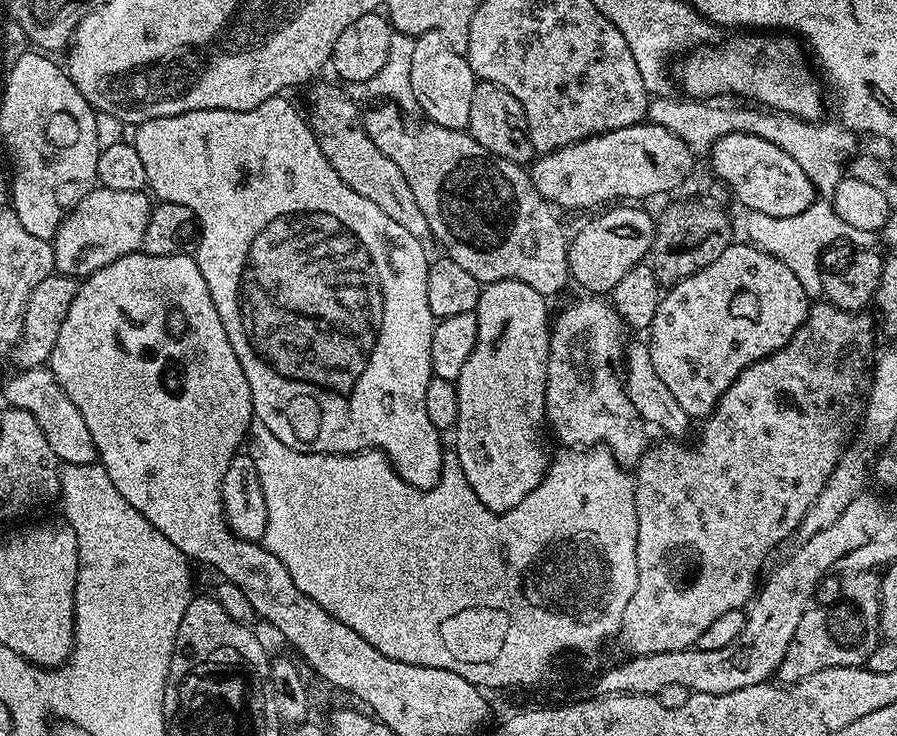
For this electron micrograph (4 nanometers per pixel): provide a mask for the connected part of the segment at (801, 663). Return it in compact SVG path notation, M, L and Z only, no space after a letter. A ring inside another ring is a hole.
M875 571L854 572L843 577L844 585L840 588L840 600L833 604L824 604L821 608L809 606L798 622L798 630L794 630L794 638L790 638L790 646L786 646L786 658L778 666L775 679L787 686L802 682L802 678L810 678L810 674L818 674L818 670L827 668L858 668L867 665L870 654L881 643L880 634L880 581Z

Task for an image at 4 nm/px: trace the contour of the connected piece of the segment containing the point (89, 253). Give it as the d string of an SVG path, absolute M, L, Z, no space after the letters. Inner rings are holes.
M93 187L60 222L54 237L55 271L61 276L83 278L118 258L141 251L142 234L146 234L146 222L150 222L153 207L147 191Z

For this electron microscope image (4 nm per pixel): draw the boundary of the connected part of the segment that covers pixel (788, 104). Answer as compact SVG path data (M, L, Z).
M736 34L733 36L736 36L733 40L725 39L715 46L704 46L685 55L689 56L680 64L680 84L684 87L685 97L720 98L716 96L722 95L723 92L733 92L736 96L749 96L752 99L749 101L785 116L796 116L800 120L813 122L821 119L820 107L824 104L823 98L820 97L821 81L801 41L795 35Z

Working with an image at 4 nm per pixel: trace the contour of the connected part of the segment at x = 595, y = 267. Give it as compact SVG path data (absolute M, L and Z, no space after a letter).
M612 206L604 211L608 210L586 221L576 236L574 232L568 246L571 279L575 283L577 280L588 294L611 294L622 277L651 253L652 239L656 237L657 221L640 206Z

